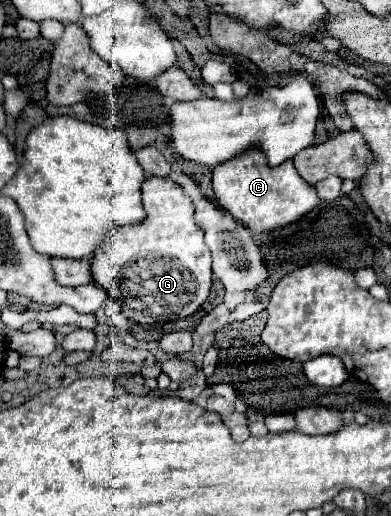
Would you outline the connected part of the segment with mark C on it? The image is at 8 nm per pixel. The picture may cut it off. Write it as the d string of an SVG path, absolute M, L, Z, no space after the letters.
M247 148L243 156L235 160L227 160L227 164L219 164L213 168L213 190L217 202L243 226L253 232L269 232L281 228L289 222L299 220L309 210L319 204L319 196L313 186L301 180L291 160L271 168L267 158L257 148Z

